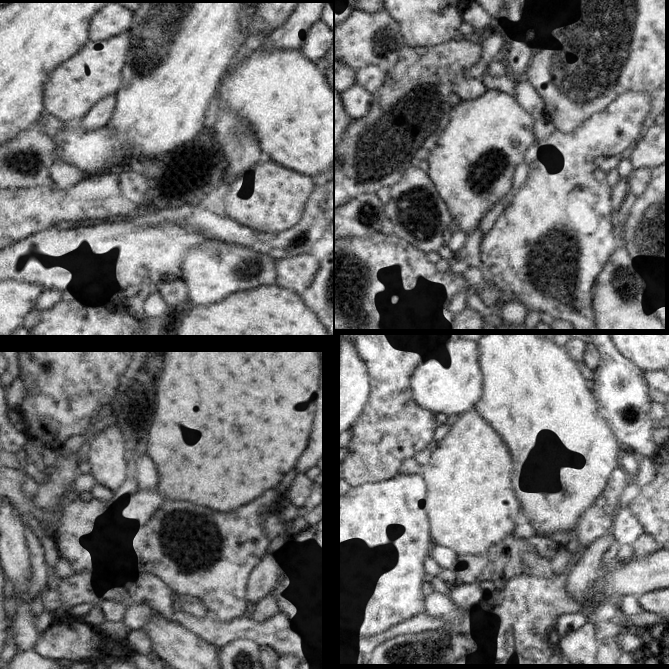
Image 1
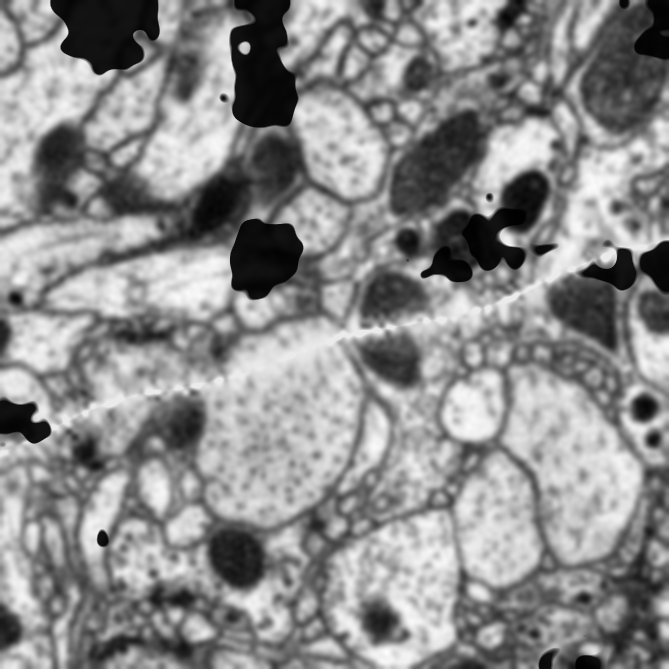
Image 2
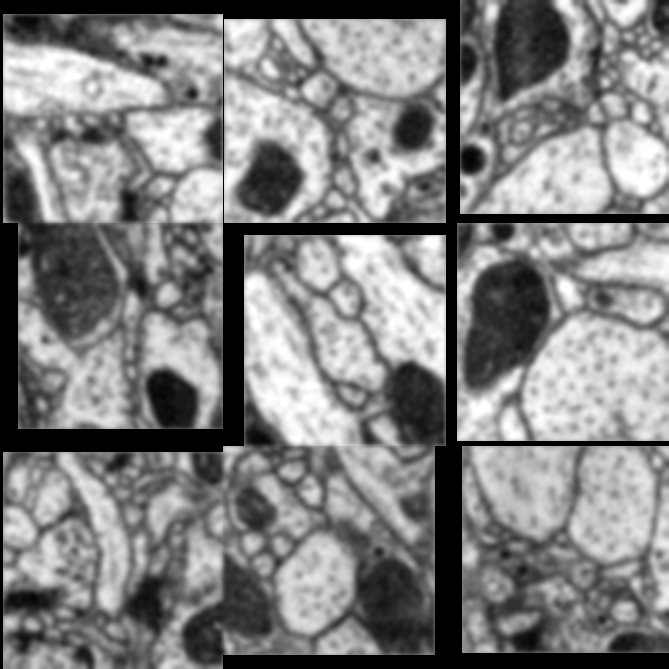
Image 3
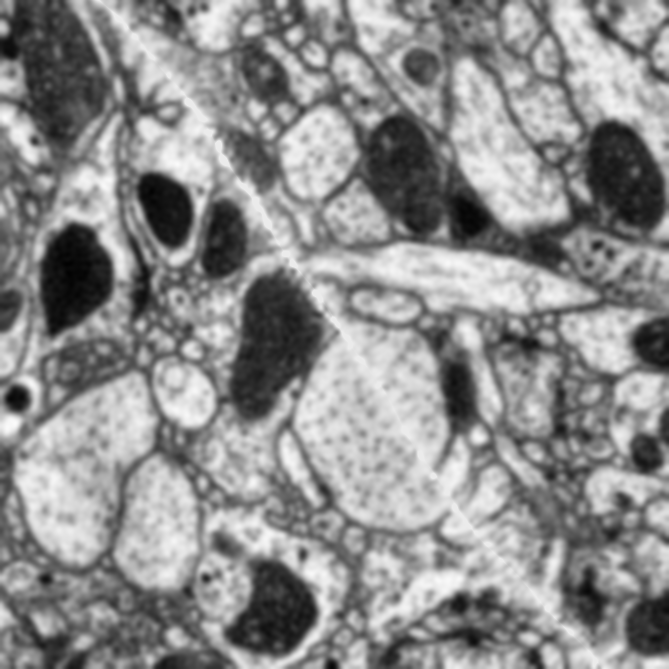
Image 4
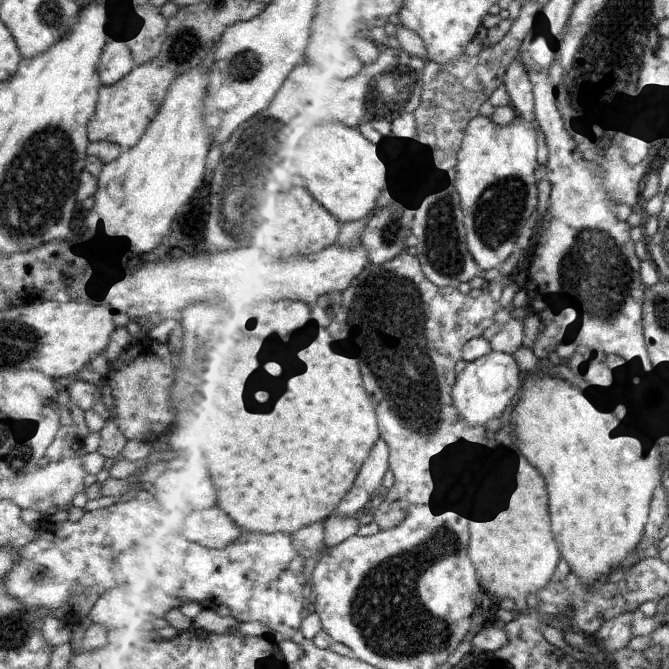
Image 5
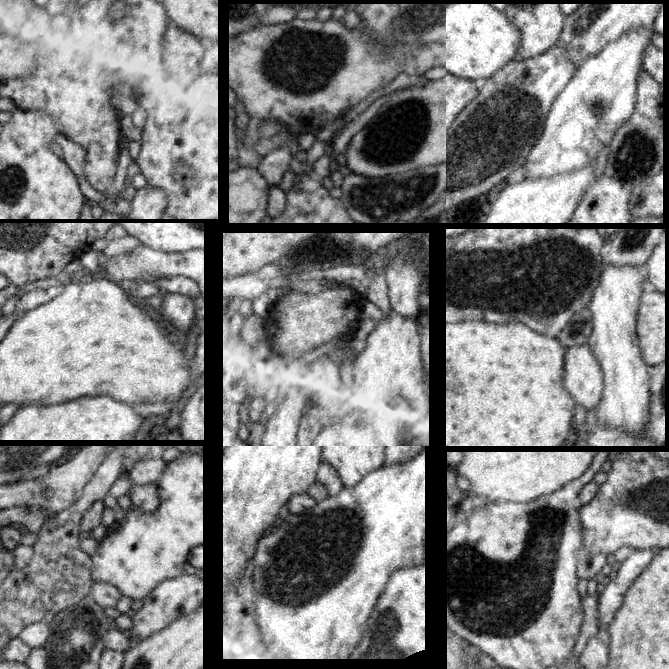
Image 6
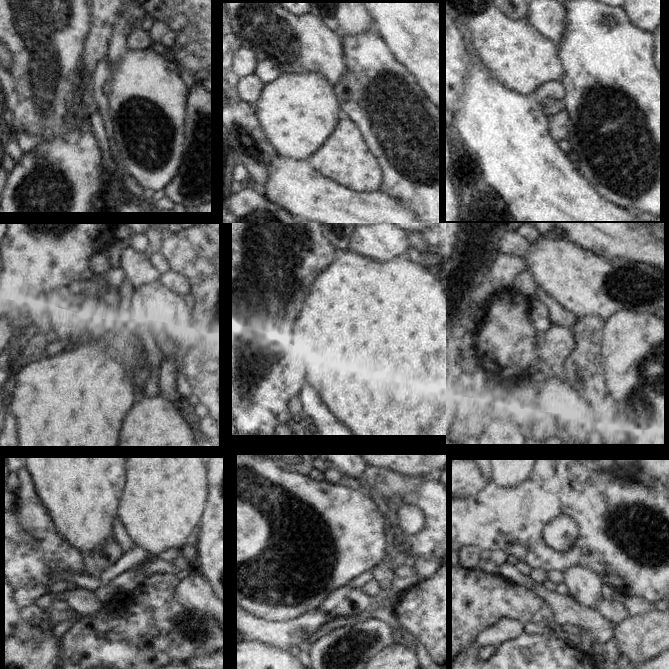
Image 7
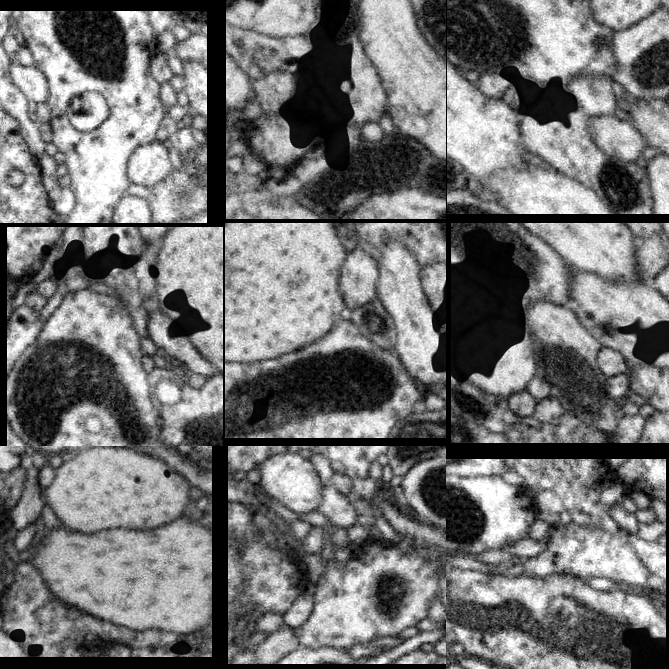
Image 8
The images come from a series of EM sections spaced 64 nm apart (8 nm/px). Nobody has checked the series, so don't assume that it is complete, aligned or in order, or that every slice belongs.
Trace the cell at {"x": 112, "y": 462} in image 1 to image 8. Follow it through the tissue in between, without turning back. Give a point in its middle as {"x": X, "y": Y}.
{"x": 148, "y": 165}

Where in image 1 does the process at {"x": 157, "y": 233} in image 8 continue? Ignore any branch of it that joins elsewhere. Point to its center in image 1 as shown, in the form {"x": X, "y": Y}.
{"x": 132, "y": 513}

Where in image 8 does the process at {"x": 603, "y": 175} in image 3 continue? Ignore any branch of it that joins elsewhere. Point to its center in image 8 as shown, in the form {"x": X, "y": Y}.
{"x": 168, "y": 578}

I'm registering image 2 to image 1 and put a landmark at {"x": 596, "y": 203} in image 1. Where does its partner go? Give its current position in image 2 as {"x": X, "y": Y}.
{"x": 640, "y": 226}

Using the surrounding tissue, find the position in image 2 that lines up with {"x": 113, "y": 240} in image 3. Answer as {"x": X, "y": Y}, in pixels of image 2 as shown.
{"x": 583, "y": 44}

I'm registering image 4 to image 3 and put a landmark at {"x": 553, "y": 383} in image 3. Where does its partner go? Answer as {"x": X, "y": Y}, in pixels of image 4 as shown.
{"x": 324, "y": 395}

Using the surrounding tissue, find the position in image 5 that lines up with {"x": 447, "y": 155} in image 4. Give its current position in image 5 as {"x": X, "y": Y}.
{"x": 219, "y": 155}

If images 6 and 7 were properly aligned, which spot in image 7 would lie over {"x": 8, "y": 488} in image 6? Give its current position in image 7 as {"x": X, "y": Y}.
{"x": 89, "y": 23}

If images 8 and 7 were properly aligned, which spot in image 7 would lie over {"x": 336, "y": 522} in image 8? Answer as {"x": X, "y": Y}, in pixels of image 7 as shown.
{"x": 123, "y": 266}

